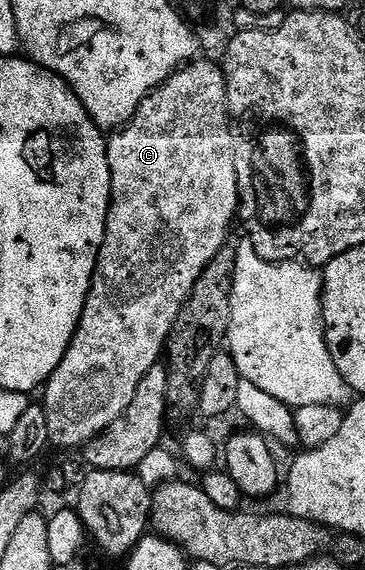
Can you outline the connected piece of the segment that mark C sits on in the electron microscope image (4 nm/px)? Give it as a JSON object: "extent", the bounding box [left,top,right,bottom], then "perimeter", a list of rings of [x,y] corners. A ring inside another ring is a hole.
{"extent":[41,59,239,450],"perimeter":[[[196,59],[175,74],[163,85],[157,86],[151,96],[146,97],[137,107],[137,111],[131,120],[122,129],[112,132],[107,142],[107,154],[109,155],[109,171],[111,172],[111,206],[107,216],[107,230],[105,231],[105,243],[99,248],[99,258],[95,264],[95,274],[91,280],[91,290],[85,303],[85,311],[79,320],[77,331],[53,375],[45,386],[47,394],[41,398],[43,410],[47,412],[49,419],[49,435],[51,445],[59,449],[82,450],[94,437],[100,437],[103,429],[109,427],[133,403],[133,394],[137,392],[137,383],[145,379],[153,366],[160,364],[165,353],[165,346],[169,335],[175,326],[177,315],[181,315],[183,305],[189,299],[197,279],[201,279],[201,271],[209,267],[209,263],[228,244],[231,233],[231,224],[236,224],[239,212],[239,184],[237,183],[237,167],[235,166],[235,152],[233,151],[233,135],[231,123],[227,112],[227,77],[222,68],[211,61]]]}

